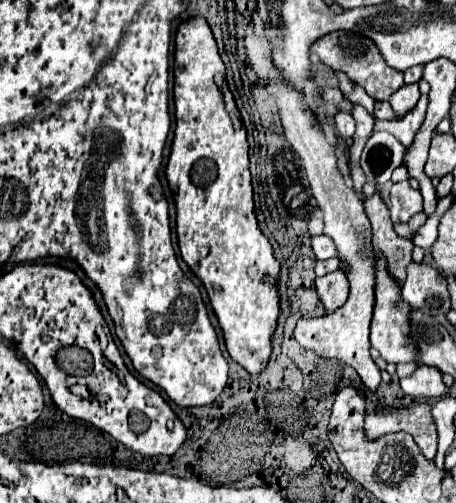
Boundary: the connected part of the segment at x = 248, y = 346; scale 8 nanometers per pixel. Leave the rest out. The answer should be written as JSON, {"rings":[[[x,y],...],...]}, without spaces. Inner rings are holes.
{"rings":[[[204,17],[188,19],[178,27],[174,53],[174,105],[176,129],[170,159],[166,165],[166,179],[170,189],[174,189],[180,255],[208,291],[212,309],[224,331],[224,341],[230,357],[240,363],[250,375],[258,375],[266,369],[270,361],[272,335],[276,331],[280,315],[280,297],[276,289],[280,263],[274,257],[272,245],[268,237],[260,231],[256,219],[246,129],[238,113],[234,95],[226,83],[226,67],[220,59],[216,39]]]}

